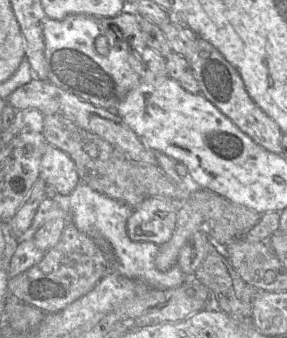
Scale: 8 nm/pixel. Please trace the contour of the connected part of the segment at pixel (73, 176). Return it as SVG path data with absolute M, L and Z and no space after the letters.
M47 145L40 163L40 176L62 196L69 196L80 178L73 160L65 152Z

